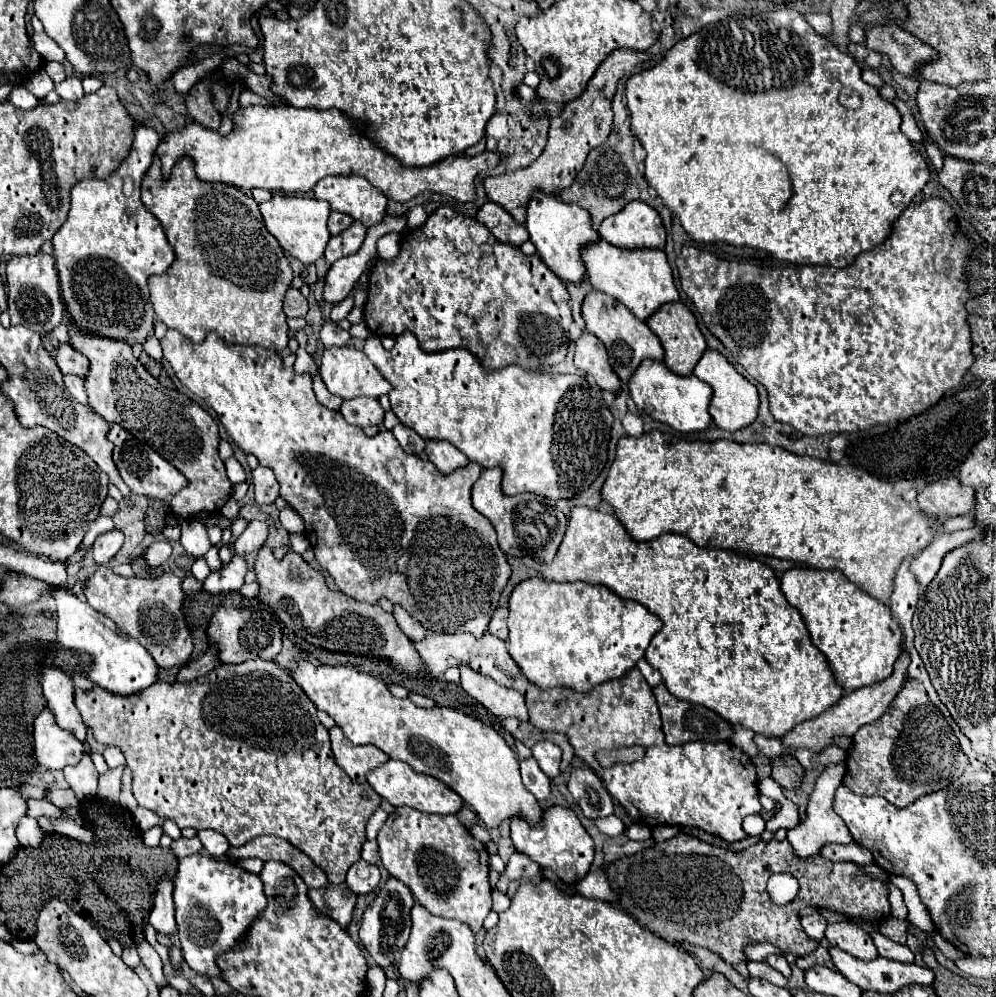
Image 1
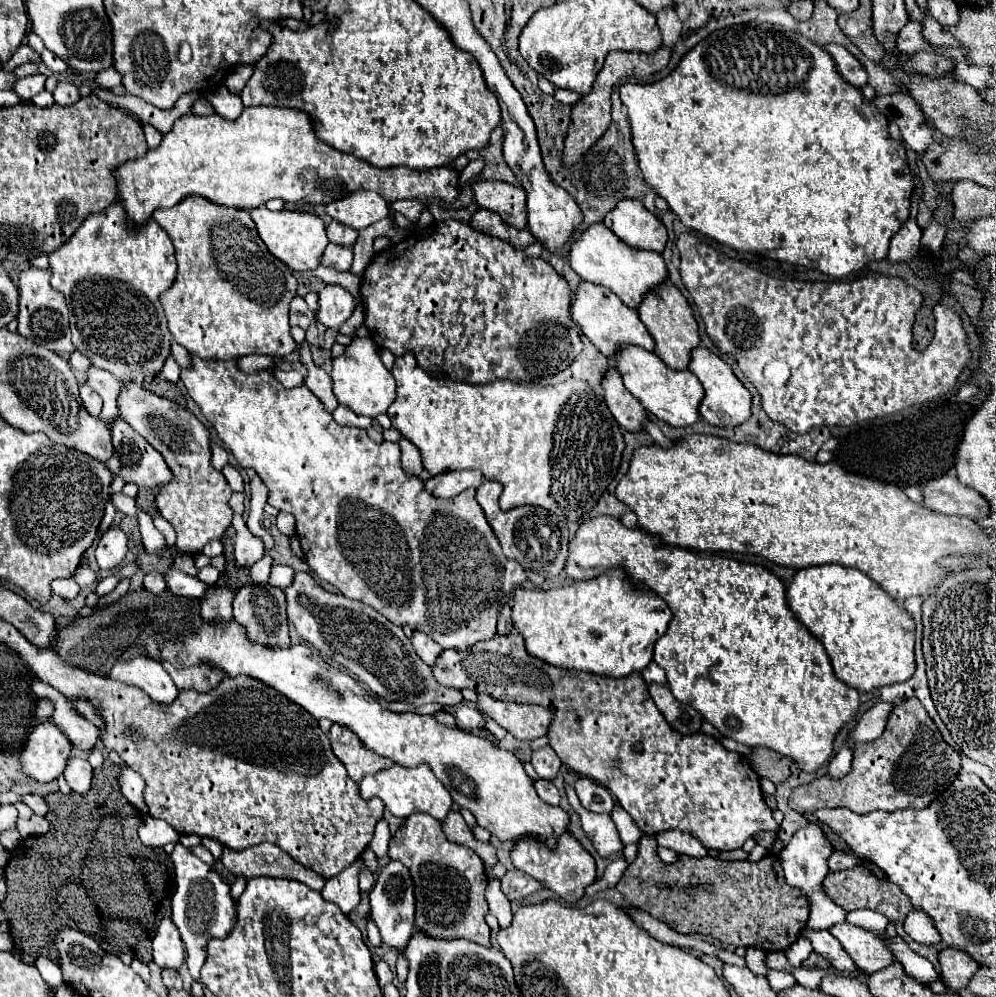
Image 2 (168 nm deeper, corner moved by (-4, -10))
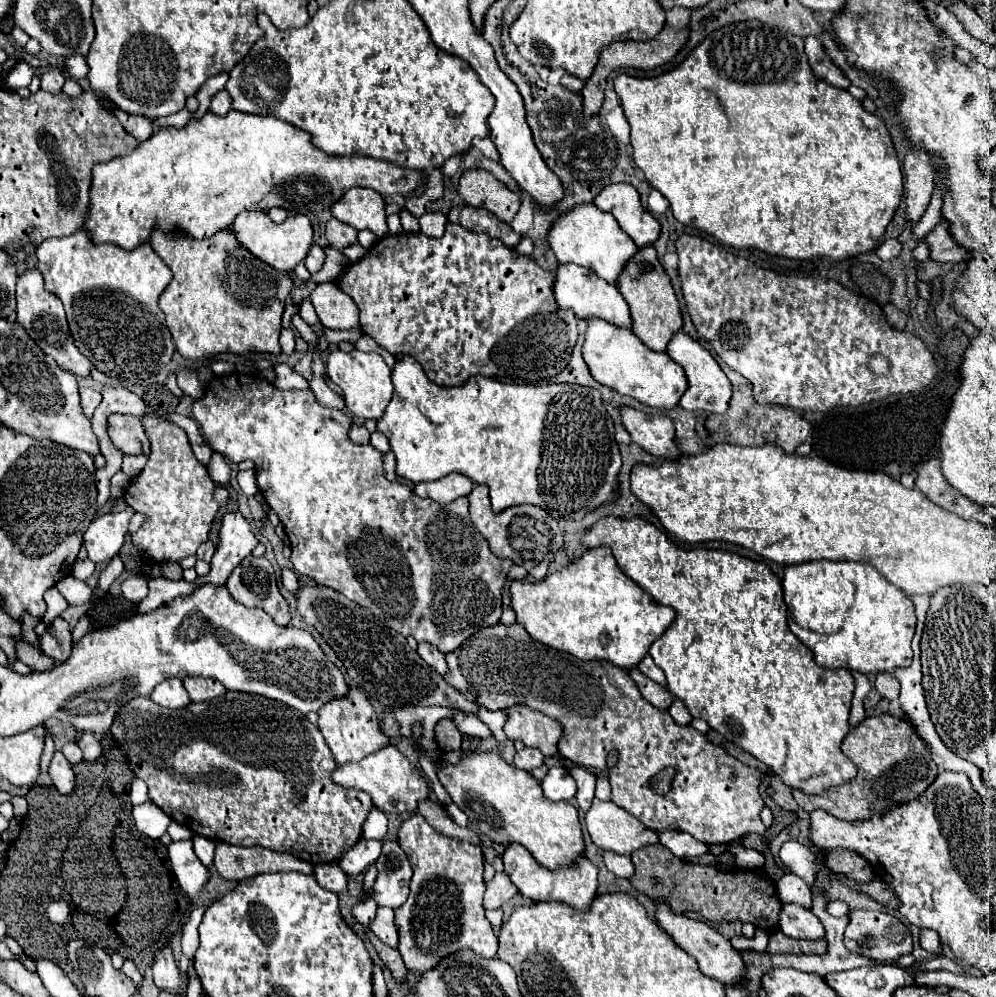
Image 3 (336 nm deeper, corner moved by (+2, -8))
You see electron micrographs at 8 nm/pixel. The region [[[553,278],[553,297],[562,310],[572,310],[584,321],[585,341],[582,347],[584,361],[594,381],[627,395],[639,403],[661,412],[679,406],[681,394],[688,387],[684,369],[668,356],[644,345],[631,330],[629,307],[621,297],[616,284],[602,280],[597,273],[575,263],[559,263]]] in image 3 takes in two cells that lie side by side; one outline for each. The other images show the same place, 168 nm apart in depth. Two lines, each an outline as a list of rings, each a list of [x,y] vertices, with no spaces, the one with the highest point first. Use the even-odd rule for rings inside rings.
[[[558,262],[557,265],[553,278],[553,297],[562,310],[572,310],[580,321],[584,321],[587,317],[601,317],[618,327],[631,329],[629,307],[624,297],[621,297],[616,284],[607,283],[597,273],[575,263]]]
[[[587,317],[584,326],[582,354],[594,381],[614,389],[620,395],[632,397],[643,405],[658,408],[661,412],[679,406],[681,394],[687,389],[688,381],[684,369],[668,353],[649,349],[631,329],[618,327],[601,317]]]

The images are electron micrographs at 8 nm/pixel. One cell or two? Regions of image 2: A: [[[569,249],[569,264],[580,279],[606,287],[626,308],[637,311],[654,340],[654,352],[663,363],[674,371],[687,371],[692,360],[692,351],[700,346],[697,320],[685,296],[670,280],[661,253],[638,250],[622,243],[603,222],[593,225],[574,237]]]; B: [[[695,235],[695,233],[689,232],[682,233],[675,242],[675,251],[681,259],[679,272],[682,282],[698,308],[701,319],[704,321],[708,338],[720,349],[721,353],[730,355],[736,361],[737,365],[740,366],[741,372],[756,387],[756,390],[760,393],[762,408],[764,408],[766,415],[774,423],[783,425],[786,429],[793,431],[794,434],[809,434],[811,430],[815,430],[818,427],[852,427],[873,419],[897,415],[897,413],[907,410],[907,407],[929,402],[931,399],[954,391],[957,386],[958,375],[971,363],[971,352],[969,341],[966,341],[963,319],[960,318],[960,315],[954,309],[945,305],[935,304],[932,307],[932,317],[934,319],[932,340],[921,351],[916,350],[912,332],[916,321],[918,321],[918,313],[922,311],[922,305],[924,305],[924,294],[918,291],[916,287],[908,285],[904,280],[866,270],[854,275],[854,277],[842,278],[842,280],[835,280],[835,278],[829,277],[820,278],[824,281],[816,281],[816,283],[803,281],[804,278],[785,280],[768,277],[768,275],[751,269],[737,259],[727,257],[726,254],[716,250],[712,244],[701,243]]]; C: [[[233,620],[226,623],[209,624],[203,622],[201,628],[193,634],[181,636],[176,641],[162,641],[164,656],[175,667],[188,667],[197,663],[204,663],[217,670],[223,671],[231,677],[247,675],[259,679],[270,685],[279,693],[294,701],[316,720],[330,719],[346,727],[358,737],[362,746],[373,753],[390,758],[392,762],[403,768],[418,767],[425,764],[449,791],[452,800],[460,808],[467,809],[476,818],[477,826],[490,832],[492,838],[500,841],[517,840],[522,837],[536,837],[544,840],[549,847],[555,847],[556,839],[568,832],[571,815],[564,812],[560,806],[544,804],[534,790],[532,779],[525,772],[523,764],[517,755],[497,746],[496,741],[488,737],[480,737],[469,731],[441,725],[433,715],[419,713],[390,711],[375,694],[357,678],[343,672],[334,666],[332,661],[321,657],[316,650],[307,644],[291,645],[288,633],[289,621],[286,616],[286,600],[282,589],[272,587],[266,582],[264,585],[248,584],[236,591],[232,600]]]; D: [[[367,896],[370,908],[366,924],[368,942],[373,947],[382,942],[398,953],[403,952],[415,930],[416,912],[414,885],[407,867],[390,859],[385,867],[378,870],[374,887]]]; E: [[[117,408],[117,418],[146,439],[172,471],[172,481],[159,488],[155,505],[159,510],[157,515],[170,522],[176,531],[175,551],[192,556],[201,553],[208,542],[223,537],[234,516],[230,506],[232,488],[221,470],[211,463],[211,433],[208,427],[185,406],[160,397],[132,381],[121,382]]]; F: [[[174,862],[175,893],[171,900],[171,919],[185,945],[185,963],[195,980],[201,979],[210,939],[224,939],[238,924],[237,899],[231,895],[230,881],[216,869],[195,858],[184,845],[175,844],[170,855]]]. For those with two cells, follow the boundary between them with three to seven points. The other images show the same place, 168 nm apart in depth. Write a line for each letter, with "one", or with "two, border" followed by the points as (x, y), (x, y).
A: two, border (668, 282), (665, 281), (655, 289), (636, 310)
B: one
C: two, border (233, 620), (242, 627), (245, 634), (254, 642), (270, 648), (291, 645)
D: two, border (369, 915), (379, 932), (381, 941)
E: one
F: one

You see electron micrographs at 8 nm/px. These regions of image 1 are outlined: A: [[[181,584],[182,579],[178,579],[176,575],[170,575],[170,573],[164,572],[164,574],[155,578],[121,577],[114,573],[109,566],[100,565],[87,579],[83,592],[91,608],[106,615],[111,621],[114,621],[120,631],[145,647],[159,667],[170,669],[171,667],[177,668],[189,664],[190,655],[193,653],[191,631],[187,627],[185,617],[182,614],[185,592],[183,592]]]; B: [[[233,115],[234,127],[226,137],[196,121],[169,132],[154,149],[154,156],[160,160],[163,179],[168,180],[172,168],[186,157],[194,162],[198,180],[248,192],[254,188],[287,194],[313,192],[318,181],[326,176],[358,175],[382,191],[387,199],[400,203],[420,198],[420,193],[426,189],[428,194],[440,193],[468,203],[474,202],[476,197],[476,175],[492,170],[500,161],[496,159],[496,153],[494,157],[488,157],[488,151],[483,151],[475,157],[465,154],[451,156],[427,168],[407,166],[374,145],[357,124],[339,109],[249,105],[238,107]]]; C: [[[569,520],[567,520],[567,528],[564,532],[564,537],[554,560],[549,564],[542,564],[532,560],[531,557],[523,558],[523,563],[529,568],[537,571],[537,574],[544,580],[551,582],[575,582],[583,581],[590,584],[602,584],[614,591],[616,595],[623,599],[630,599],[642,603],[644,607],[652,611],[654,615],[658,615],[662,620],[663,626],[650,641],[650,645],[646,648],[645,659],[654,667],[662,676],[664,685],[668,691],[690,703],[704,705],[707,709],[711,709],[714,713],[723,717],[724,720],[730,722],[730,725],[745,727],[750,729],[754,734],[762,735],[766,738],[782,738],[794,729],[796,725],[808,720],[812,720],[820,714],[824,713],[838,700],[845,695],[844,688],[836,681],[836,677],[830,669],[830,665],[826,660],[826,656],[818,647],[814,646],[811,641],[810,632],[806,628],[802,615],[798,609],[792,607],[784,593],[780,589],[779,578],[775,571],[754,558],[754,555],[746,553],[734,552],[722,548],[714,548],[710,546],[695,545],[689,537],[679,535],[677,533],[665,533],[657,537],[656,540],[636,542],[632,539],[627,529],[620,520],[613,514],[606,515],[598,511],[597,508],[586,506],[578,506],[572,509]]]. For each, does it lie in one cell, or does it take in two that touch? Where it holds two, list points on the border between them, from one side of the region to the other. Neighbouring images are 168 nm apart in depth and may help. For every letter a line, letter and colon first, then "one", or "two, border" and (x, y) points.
A: one
B: one
C: one

